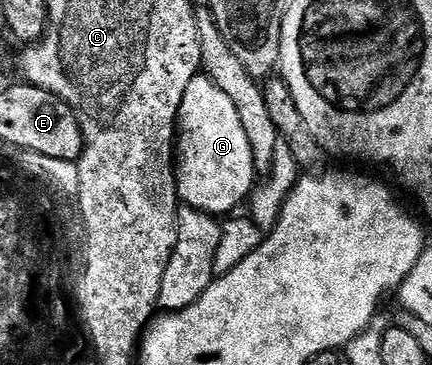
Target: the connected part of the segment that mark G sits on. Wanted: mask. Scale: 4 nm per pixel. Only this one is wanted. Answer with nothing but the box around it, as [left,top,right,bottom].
[175,75,255,214]

